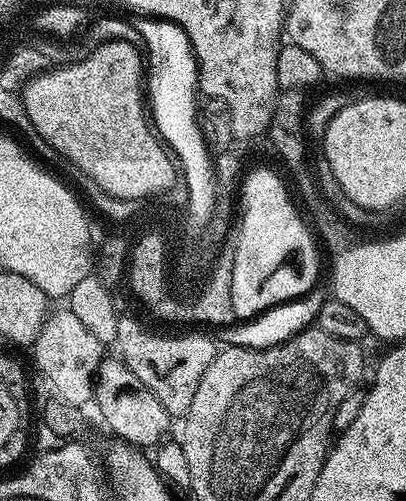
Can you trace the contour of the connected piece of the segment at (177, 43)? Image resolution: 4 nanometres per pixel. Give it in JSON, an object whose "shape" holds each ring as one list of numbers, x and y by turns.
{"shape":[[142,18,139,21,138,32,146,43,144,56,148,61,148,76,150,72,149,111,152,119,161,125,180,153,178,162,182,173,189,177,189,197,193,200,194,213,197,213,198,219,207,221,210,217,207,208,214,208,215,170,211,153,198,128,196,99,194,100,194,92,196,96,198,88,198,62,194,58,194,48,179,24,157,18]]}

